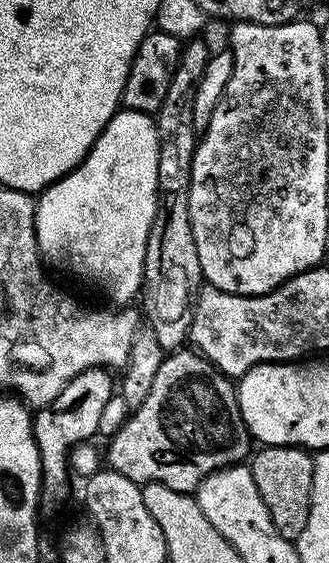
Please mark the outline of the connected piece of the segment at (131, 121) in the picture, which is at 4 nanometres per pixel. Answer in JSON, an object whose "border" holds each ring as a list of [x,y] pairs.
{"border":[[[133,109],[117,111],[112,117],[112,121],[100,133],[99,139],[92,144],[92,149],[87,157],[65,177],[55,181],[39,194],[36,201],[36,242],[40,248],[41,258],[49,266],[56,269],[68,268],[76,277],[81,277],[84,281],[89,281],[92,285],[97,285],[106,296],[112,301],[117,301],[117,306],[124,307],[132,300],[137,300],[144,283],[144,260],[146,259],[146,243],[150,235],[150,227],[154,223],[156,214],[156,192],[158,191],[158,135],[153,118],[147,113],[135,113]]]}

